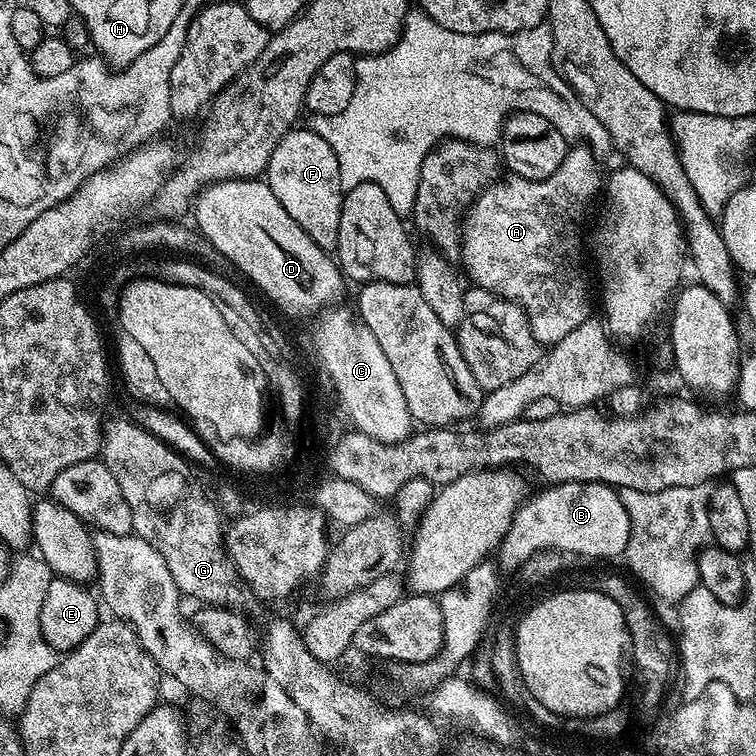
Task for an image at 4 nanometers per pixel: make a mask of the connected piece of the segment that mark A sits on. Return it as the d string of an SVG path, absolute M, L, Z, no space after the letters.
M587 146L569 147L566 158L562 158L562 166L554 174L550 174L545 180L527 180L513 174L505 175L488 185L475 200L472 201L467 209L468 217L463 217L462 223L458 228L458 257L464 263L464 268L468 271L468 276L472 279L471 283L477 288L484 288L487 292L493 292L496 296L501 296L503 300L515 300L516 305L526 314L530 322L530 330L534 338L541 346L551 346L561 342L572 330L577 329L590 317L588 310L588 280L584 277L584 260L580 257L580 223L584 220L584 211L592 204L592 199L599 197L602 192L602 176L600 180L600 168L596 165L598 160L597 153Z

